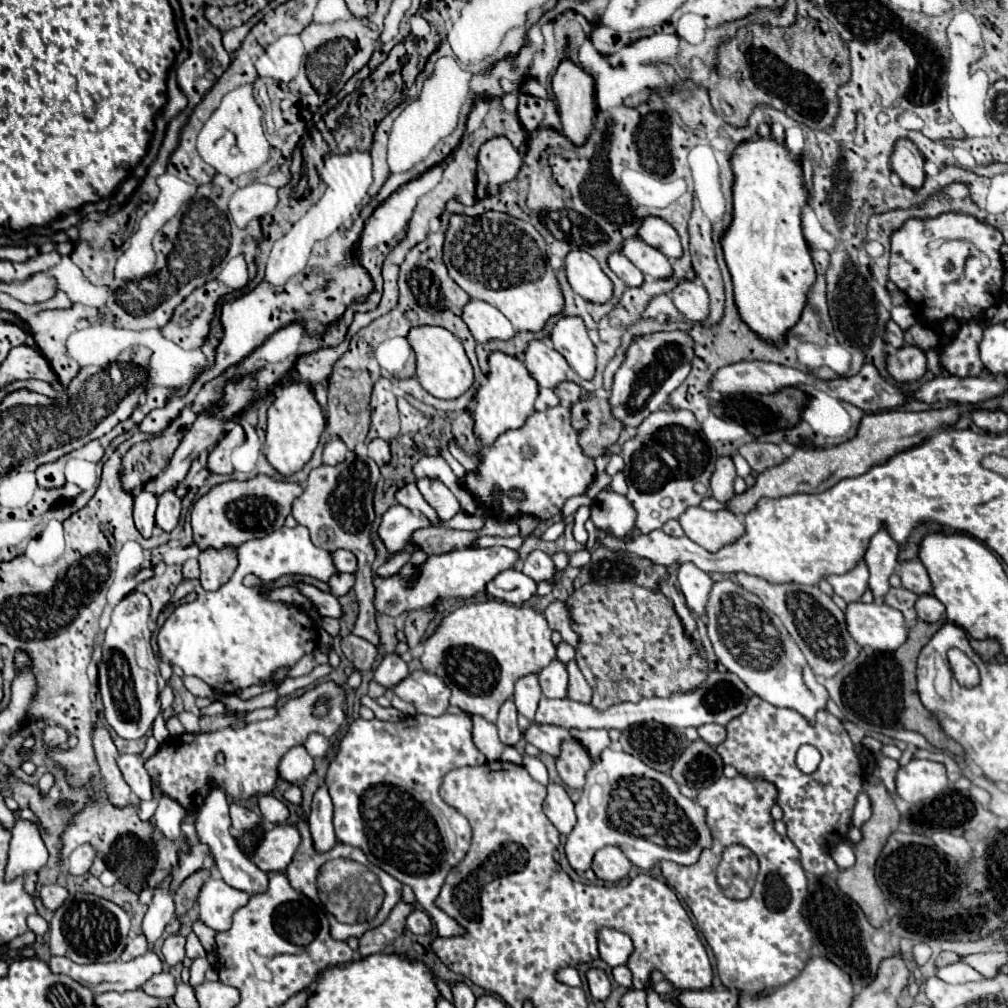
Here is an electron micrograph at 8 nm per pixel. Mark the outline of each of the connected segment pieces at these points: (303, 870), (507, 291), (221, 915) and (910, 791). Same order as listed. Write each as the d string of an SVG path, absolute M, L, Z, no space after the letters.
M300 820L294 826L298 828L302 842L300 842L298 852L292 858L292 866L288 866L284 870L284 874L288 876L292 888L296 888L300 894L308 896L314 904L321 905L316 887L316 876L318 876L318 868L326 860L332 860L336 856L350 856L354 861L364 864L373 872L377 872L378 867L368 861L366 854L361 849L355 848L355 852L352 852L354 850L352 846L336 842L336 846L332 850L316 852L316 848L312 848L312 836L308 832L308 820Z
M494 210L484 212L482 216L476 216L476 218L464 216L464 214L452 214L450 226L446 230L446 240L444 240L444 264L452 280L470 298L478 298L496 306L514 324L518 332L520 330L538 332L550 316L556 316L562 310L564 298L556 282L554 270L546 258L546 242L530 222L518 220L504 212L494 212Z
M210 878L208 882L204 882L198 896L200 920L216 932L228 930L232 924L232 914L240 906L244 906L248 898L250 896L246 892L228 886L224 880Z
M914 758L902 766L896 776L896 794L912 804L938 796L946 786L946 766L932 760Z

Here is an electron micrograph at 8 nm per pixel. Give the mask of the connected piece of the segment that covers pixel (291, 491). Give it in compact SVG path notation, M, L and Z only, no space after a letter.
M258 474L250 480L230 480L212 486L192 508L192 530L194 542L200 550L212 546L222 548L226 544L240 546L252 538L268 536L270 532L284 526L286 516L290 514L292 502L304 492L304 486L288 480L274 480L266 474Z

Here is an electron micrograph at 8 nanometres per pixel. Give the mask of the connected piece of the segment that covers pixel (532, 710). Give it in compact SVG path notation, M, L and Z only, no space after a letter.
M538 674L524 676L516 682L516 692L514 692L514 702L520 714L524 714L530 722L532 716L536 716L536 704L540 704L542 692L540 692L540 682Z

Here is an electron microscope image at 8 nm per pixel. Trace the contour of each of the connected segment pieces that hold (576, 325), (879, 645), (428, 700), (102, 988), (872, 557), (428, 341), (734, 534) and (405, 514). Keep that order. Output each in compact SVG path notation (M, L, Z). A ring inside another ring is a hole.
M560 316L552 328L550 340L580 378L590 380L594 376L596 370L594 344L580 316Z
M850 602L844 610L850 636L862 646L876 652L892 652L906 640L902 612L884 602Z
M424 670L408 674L400 684L396 684L396 688L392 688L392 692L404 702L414 704L420 714L428 716L442 716L450 698L450 688L440 680L440 676Z
M146 952L144 956L138 956L136 960L130 960L130 962L122 962L122 960L114 960L114 962L108 962L108 964L100 964L100 962L94 962L94 964L76 964L68 958L62 958L62 956L52 956L50 958L50 968L52 972L60 972L60 974L66 974L70 978L74 978L76 982L80 982L82 986L90 988L92 992L100 994L100 992L128 992L128 990L140 990L152 976L160 974L164 970L164 962L160 960L160 954L156 952Z
M880 528L880 532L872 536L864 560L870 568L870 590L874 598L880 600L890 590L888 578L894 574L898 562L898 544L888 536L888 528Z
M416 326L410 328L406 338L416 354L416 378L426 392L436 398L458 398L470 388L474 380L472 366L460 340L452 332L440 326Z
M696 506L688 508L688 512L678 518L678 522L684 528L684 534L708 552L716 552L744 534L742 518L730 510L708 512Z
M396 504L388 512L384 512L378 526L378 538L390 552L398 552L408 542L410 534L424 526L430 526L424 516L416 516L408 508Z

